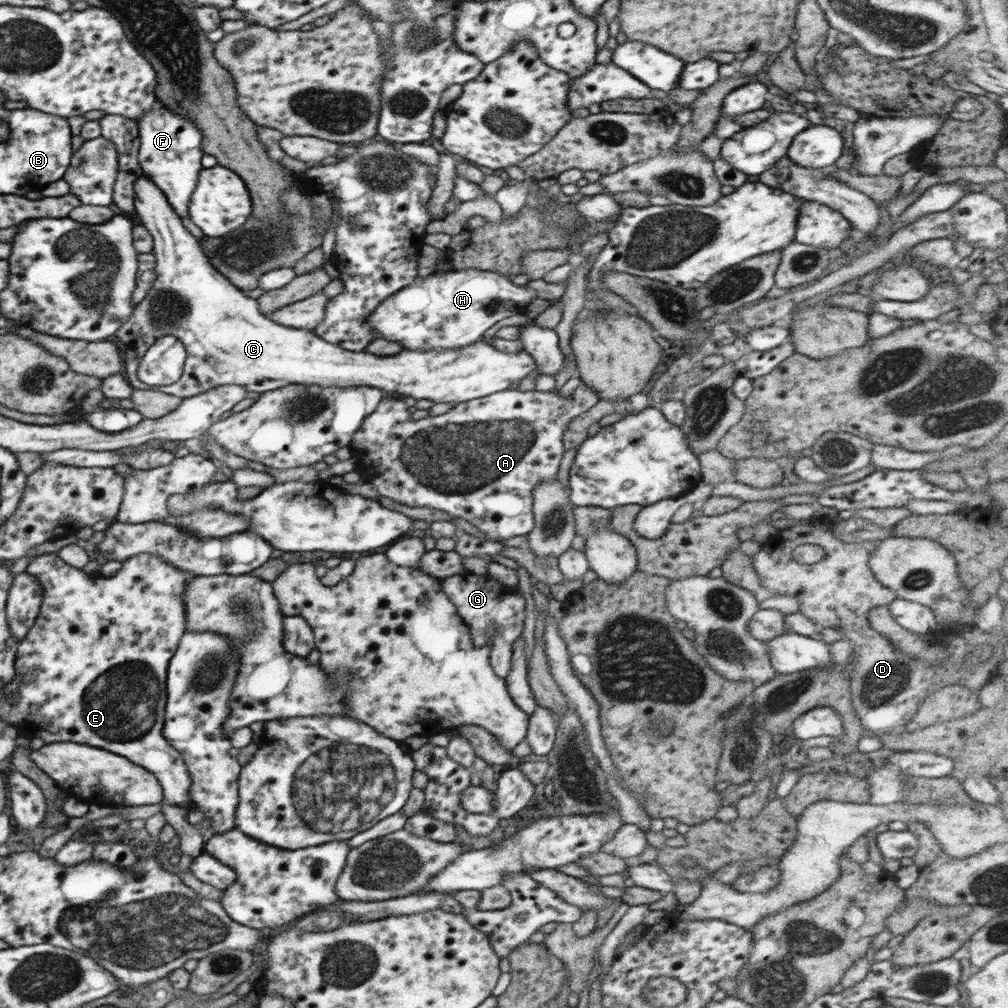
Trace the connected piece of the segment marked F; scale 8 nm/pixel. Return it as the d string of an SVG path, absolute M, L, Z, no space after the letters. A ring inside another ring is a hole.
M159 100L153 104L153 108L145 112L137 120L139 126L139 163L142 171L152 179L158 188L166 195L172 209L178 213L180 219L188 216L188 202L190 194L196 188L199 172L202 170L202 131L188 116L172 112Z

